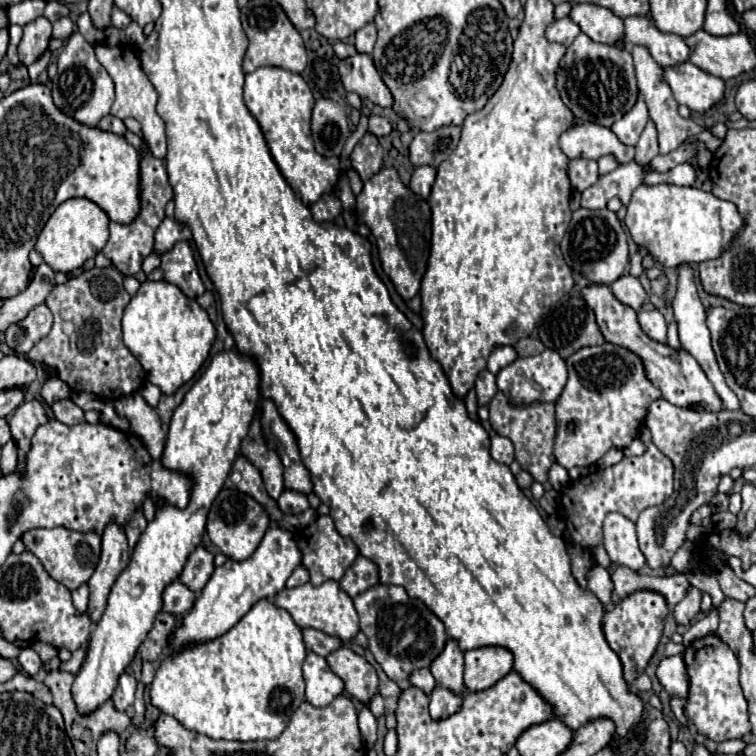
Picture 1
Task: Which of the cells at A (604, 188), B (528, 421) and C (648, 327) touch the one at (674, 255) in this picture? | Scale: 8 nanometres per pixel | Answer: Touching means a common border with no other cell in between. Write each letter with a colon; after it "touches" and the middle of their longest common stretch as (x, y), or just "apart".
A: touches (632, 192)
B: apart
C: apart

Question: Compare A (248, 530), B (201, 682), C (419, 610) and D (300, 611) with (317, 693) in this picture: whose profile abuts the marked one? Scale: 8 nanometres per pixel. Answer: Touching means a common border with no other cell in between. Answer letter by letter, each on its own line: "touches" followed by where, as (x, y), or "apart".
A: apart
B: touches (303, 677)
C: apart
D: apart

